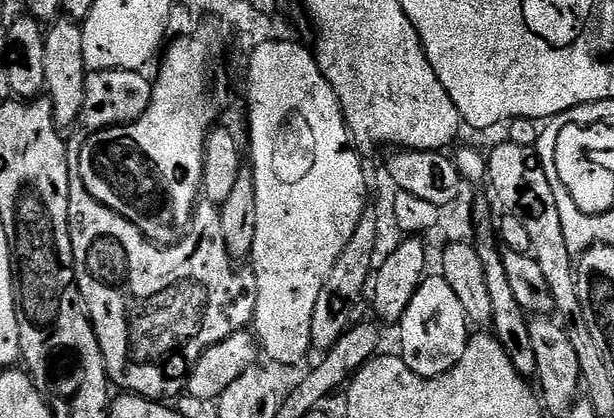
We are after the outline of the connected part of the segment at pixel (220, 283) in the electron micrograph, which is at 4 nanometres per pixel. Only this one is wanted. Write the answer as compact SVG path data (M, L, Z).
M73 172L69 176L69 240L73 244L73 260L75 261L75 280L79 284L79 294L83 297L83 304L87 312L87 317L91 320L91 327L95 330L95 335L101 348L103 363L107 369L107 377L112 383L115 382L120 387L120 391L128 394L138 394L141 398L152 400L163 400L168 394L171 400L178 399L184 393L184 379L190 375L191 368L200 356L205 353L210 346L215 346L218 342L223 342L231 334L246 331L255 320L255 305L257 304L257 280L255 273L249 268L238 270L232 256L227 251L225 235L221 232L221 216L219 206L206 200L200 201L195 207L195 215L191 218L191 225L187 227L187 233L183 239L175 245L160 248L154 242L149 242L147 237L138 230L133 223L125 220L120 214L114 214L112 210L102 206L98 200L85 188L78 172Z

